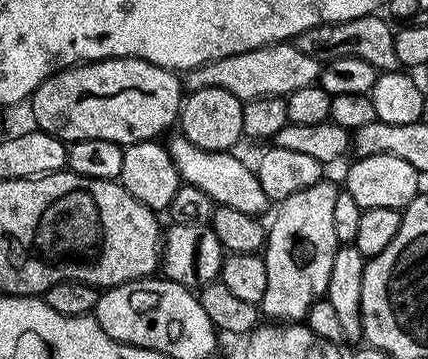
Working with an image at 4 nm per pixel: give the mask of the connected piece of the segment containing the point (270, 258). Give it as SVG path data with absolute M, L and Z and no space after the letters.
M321 180L310 184L310 188L302 188L302 192L294 192L294 196L286 196L284 202L275 207L276 215L272 218L272 226L267 227L266 241L262 257L266 264L266 296L258 304L258 309L265 319L276 324L300 324L307 319L310 308L321 301L327 292L330 272L334 265L334 256L338 243L334 232L334 204L341 191L329 180Z

